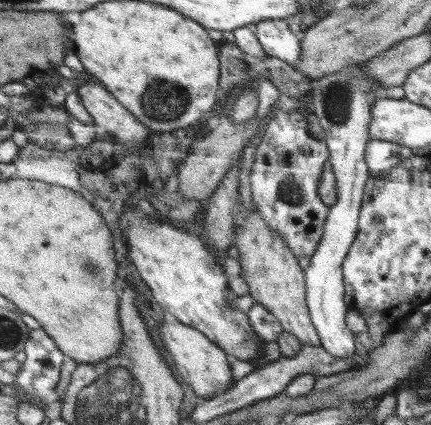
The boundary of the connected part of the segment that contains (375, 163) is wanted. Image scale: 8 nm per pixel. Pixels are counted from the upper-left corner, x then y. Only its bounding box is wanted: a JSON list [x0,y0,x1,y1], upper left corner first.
[365,139,415,177]

